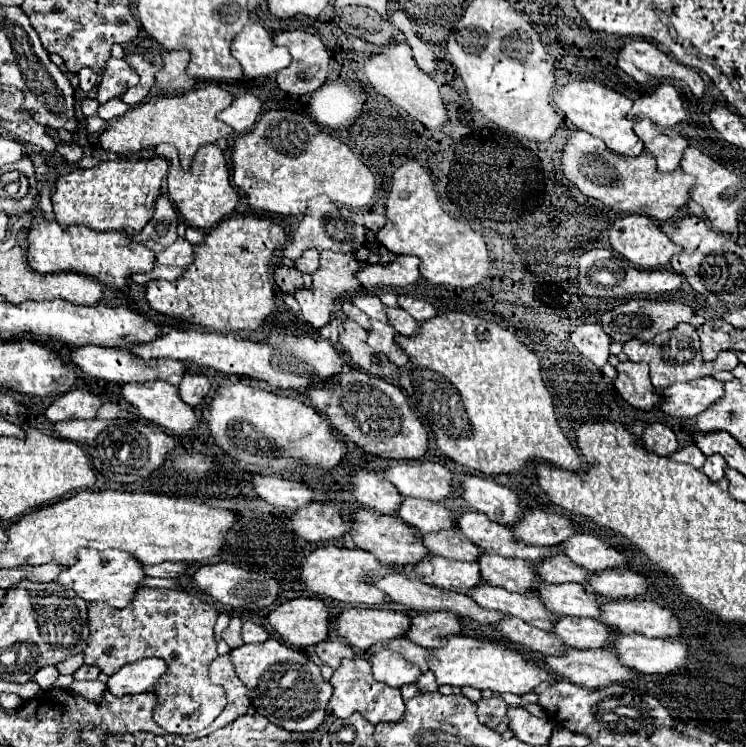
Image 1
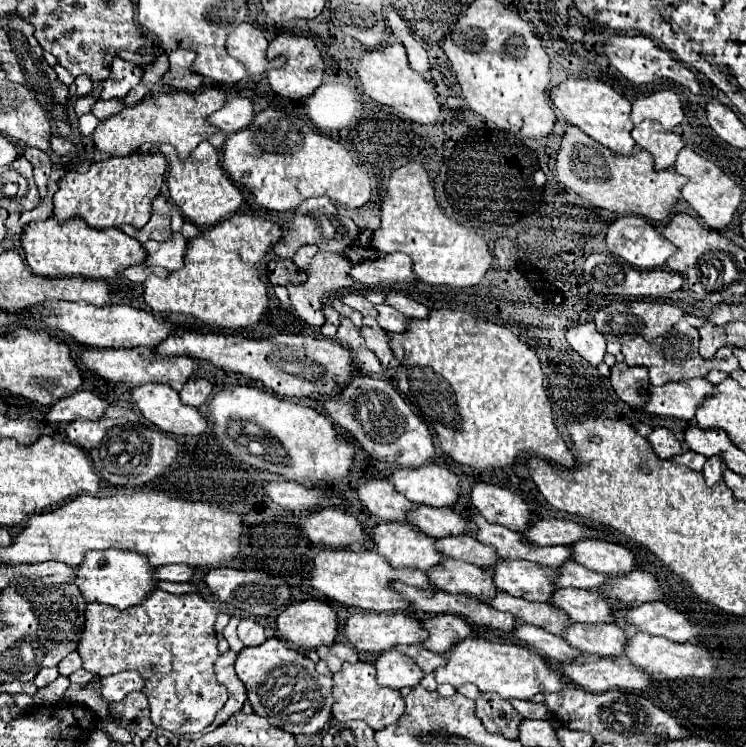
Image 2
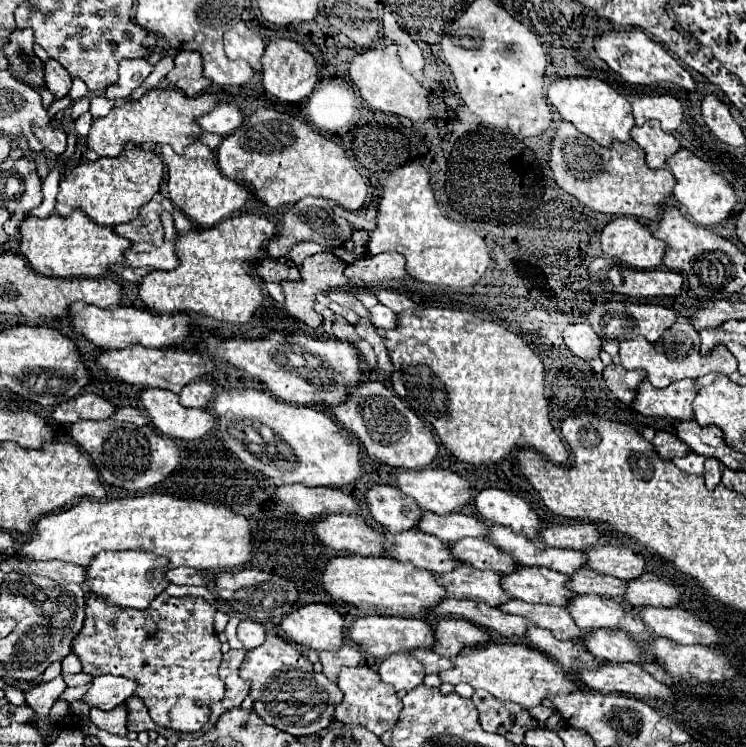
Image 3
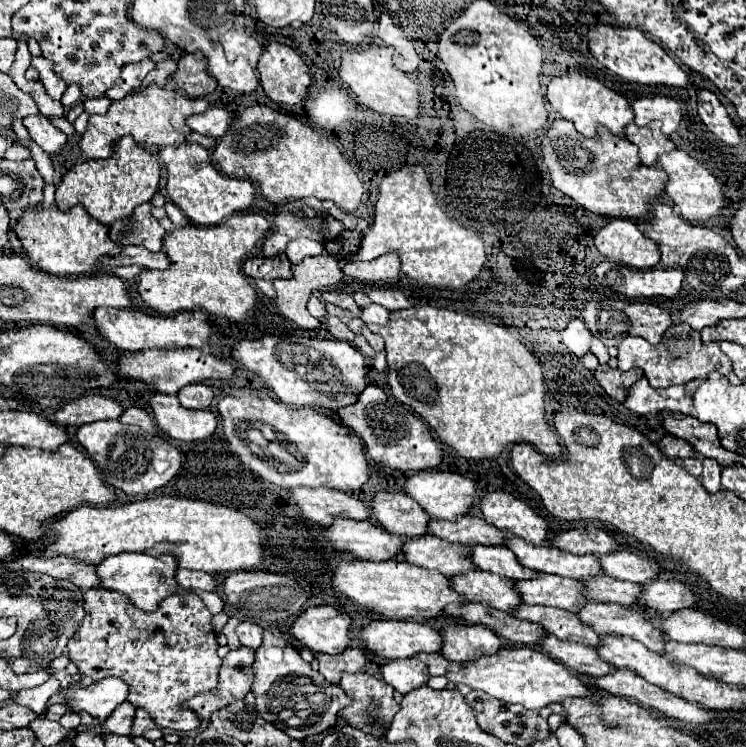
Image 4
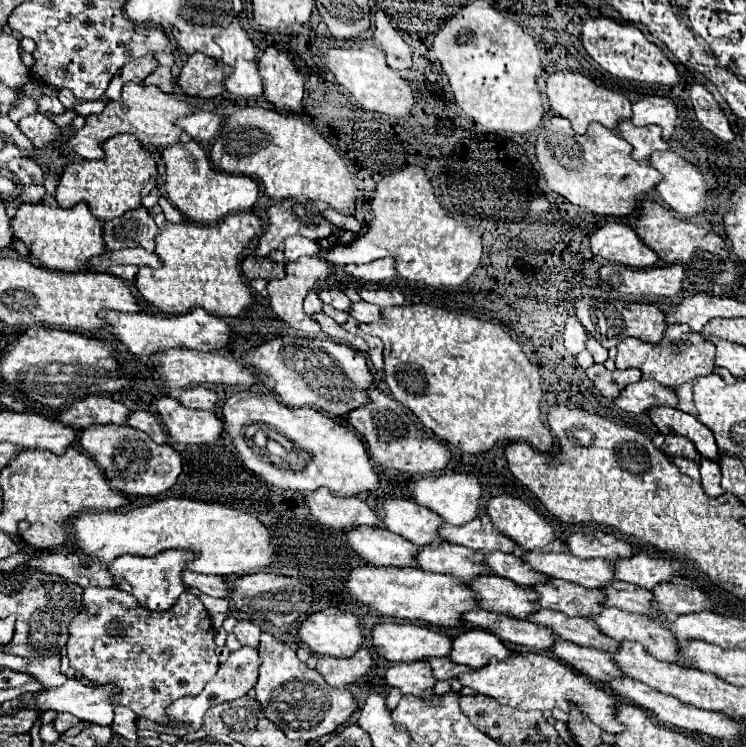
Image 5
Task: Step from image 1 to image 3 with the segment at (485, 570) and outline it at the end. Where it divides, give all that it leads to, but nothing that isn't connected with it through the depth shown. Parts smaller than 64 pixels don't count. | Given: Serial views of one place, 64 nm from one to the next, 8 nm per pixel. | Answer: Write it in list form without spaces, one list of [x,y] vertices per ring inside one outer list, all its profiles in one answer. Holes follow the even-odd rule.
[[[516,564],[510,574],[500,574],[500,586],[504,592],[530,604],[566,606],[572,596],[572,592],[564,586],[566,580],[568,576],[562,572],[522,564]]]

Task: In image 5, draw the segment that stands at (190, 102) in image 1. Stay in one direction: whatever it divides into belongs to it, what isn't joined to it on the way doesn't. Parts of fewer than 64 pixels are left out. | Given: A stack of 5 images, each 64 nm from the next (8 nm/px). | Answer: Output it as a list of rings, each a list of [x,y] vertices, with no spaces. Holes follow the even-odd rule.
[[[124,84],[124,92],[120,100],[108,100],[102,114],[90,114],[86,116],[86,124],[82,130],[74,132],[70,138],[70,148],[80,154],[86,160],[104,158],[102,144],[116,136],[116,134],[134,134],[138,142],[152,144],[152,146],[172,146],[178,144],[182,128],[176,126],[176,120],[182,116],[188,116],[196,110],[196,106],[188,104],[186,100],[178,98],[176,94],[166,94],[156,86],[144,86],[144,84]]]

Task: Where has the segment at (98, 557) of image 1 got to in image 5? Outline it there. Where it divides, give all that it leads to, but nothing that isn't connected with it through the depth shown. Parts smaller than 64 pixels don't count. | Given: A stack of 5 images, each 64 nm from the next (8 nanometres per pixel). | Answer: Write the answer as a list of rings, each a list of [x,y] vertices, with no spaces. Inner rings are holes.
[[[184,550],[160,552],[160,554],[152,556],[152,558],[124,554],[124,556],[118,556],[116,560],[112,560],[108,564],[108,572],[114,578],[114,586],[118,590],[124,590],[124,592],[132,594],[142,608],[148,608],[148,610],[166,610],[186,590],[186,586],[182,584],[180,576],[186,570],[184,564],[188,560],[192,560],[192,552],[184,552]]]

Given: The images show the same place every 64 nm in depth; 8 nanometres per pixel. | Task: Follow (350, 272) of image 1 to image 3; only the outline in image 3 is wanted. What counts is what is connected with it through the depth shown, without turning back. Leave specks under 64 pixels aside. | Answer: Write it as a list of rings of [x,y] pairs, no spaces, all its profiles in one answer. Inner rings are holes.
[[[320,252],[316,256],[310,256],[308,260],[304,260],[304,264],[300,268],[302,280],[298,280],[298,282],[282,282],[282,288],[284,288],[284,294],[286,294],[284,306],[286,306],[288,314],[294,316],[296,320],[306,322],[310,328],[322,326],[322,316],[314,310],[314,298],[320,292],[346,286],[348,278],[344,276],[344,268],[346,268],[346,264],[336,254],[332,254],[332,252]]]

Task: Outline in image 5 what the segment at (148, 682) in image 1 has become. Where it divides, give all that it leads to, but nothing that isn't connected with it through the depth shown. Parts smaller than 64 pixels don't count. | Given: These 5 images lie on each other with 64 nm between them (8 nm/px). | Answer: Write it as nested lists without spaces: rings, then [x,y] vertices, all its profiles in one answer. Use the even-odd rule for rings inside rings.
[[[70,678],[64,686],[50,688],[48,692],[40,694],[36,700],[36,710],[70,712],[84,722],[110,726],[116,694],[118,686],[112,682],[102,686],[88,686],[78,678]]]

